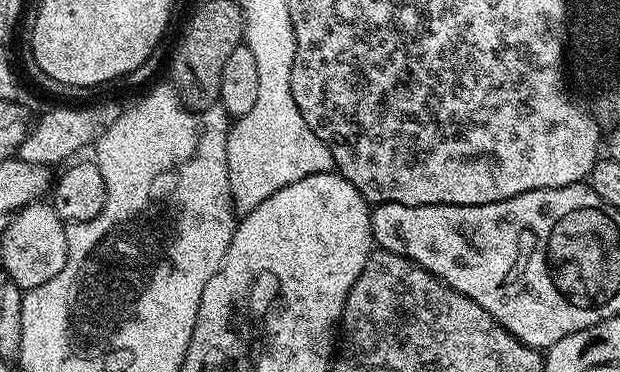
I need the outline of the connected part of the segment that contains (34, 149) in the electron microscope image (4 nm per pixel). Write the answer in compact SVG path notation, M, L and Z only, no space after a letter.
M115 102L53 108L47 111L35 125L32 123L28 127L26 136L18 148L17 156L31 165L52 166L51 164L57 162L64 163L71 158L69 156L94 145L95 141L103 136L105 130L120 117L122 111L122 105Z

